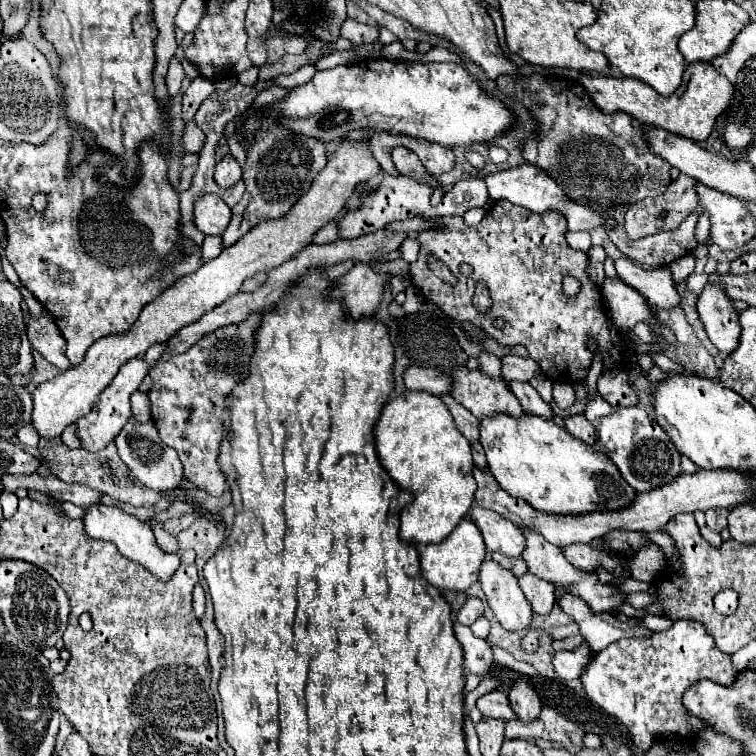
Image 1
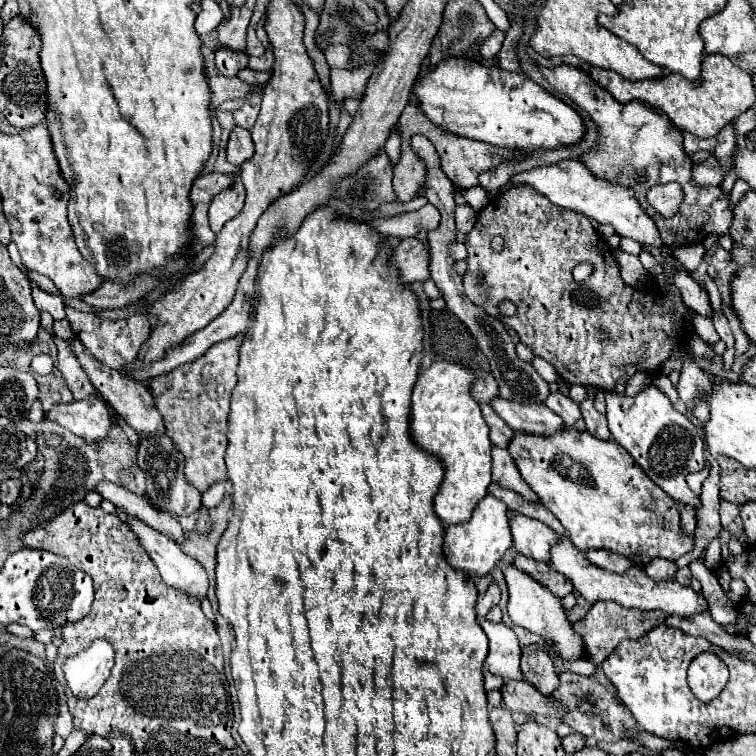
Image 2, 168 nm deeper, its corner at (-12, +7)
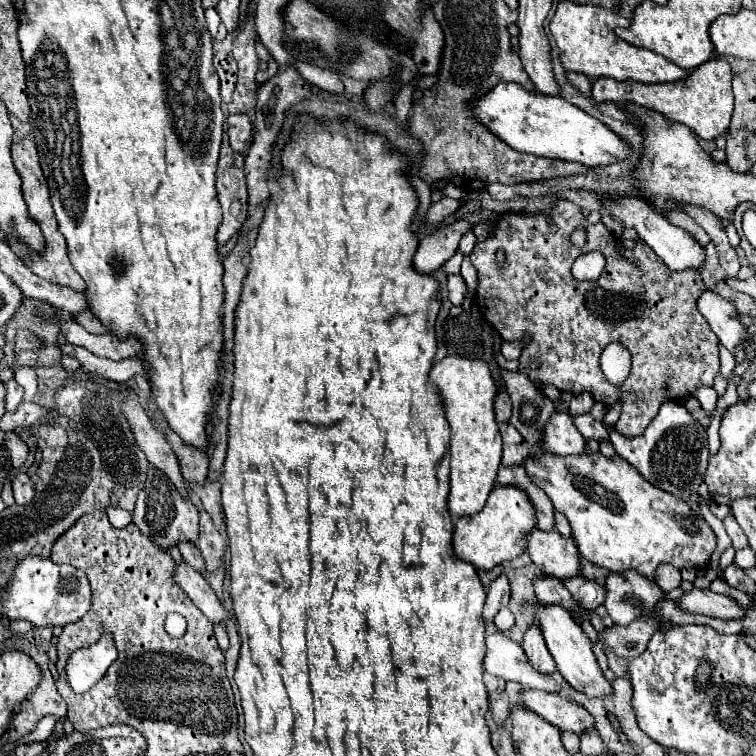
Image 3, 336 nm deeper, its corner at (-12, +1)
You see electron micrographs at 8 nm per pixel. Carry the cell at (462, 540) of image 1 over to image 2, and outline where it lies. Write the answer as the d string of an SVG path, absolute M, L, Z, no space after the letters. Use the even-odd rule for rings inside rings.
M486 495L474 509L470 521L446 527L444 533L444 557L446 561L466 575L488 575L504 557L504 553L512 547L512 535L508 527L508 507L500 503L500 499Z

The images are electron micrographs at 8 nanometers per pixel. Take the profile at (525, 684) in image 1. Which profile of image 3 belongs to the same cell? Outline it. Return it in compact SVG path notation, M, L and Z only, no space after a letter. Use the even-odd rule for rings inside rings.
M530 625L526 629L522 647L524 647L528 659L532 661L532 665L536 665L536 669L540 669L542 673L556 673L556 665L554 665L554 659L546 647L540 625Z

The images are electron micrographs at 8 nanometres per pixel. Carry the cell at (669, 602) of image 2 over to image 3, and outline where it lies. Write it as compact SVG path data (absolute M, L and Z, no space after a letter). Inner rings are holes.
M694 587L678 603L686 611L710 615L710 617L718 617L718 619L742 619L746 615L746 609L740 603L736 603L728 595L718 595L710 589Z

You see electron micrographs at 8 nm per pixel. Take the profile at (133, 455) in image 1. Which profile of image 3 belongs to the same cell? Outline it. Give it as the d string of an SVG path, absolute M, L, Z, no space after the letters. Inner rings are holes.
M150 467L148 471L148 481L144 489L138 495L136 509L132 515L134 525L160 549L168 551L170 547L176 547L180 541L196 543L198 539L198 509L194 507L192 501L182 499L176 489L172 489L172 483L160 473L158 469Z

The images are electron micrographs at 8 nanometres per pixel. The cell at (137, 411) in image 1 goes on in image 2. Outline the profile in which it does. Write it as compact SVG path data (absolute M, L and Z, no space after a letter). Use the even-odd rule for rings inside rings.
M72 337L70 341L72 353L76 355L76 359L80 361L82 369L86 371L88 379L92 381L92 385L96 387L96 391L102 393L102 397L116 409L116 413L120 413L124 417L124 421L138 433L158 433L164 431L164 423L162 423L162 415L156 411L156 403L152 399L150 389L142 383L142 381L134 381L134 379L126 379L122 377L118 371L112 371L108 365L100 363L98 359L94 359L94 355L90 355L86 351L86 347L80 343L80 339Z

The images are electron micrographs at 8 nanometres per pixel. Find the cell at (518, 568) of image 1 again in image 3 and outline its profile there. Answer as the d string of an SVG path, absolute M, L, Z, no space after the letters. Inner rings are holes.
M538 577L534 579L534 589L536 589L536 597L540 605L560 605L566 611L580 611L584 619L588 619L588 613L578 605L578 601L572 599L570 591L562 585L560 579L554 577Z

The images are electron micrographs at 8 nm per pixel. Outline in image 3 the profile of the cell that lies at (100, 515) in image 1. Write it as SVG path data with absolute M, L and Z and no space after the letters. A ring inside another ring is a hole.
M180 563L176 567L176 583L182 585L182 589L188 593L188 597L192 599L192 603L212 621L212 623L224 623L228 619L226 609L222 607L220 599L216 597L216 593L212 591L212 587L208 585L208 581L202 577L202 573L198 573L196 569L192 569L186 563Z

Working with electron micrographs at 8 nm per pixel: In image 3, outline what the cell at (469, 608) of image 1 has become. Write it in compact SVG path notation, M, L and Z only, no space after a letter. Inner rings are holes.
M502 573L488 587L488 595L486 595L486 603L484 603L484 619L492 621L494 615L502 607L508 605L508 601L510 601L510 583L508 583L508 577Z

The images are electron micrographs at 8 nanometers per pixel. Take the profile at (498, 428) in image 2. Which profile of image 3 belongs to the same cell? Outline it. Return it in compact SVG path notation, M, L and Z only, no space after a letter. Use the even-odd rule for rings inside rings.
M500 423L500 435L504 439L502 465L524 465L528 459L528 443L510 423Z

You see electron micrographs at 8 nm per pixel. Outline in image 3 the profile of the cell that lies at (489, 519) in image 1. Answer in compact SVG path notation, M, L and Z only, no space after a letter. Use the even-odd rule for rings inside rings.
M534 529L528 535L528 555L550 577L580 575L580 551L574 539L562 537L558 531Z

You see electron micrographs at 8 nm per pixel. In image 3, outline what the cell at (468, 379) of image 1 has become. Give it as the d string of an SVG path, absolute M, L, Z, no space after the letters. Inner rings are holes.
M554 413L544 429L542 449L556 455L582 455L586 453L586 439L568 413Z

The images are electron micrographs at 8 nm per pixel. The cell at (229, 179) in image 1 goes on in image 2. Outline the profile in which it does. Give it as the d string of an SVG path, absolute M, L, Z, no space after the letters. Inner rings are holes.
M234 127L230 133L230 141L226 147L226 157L232 165L240 167L244 161L248 161L254 155L254 143L250 139L250 131L242 127Z

